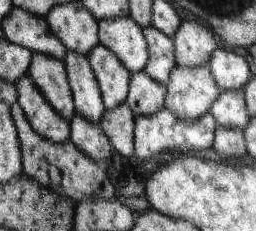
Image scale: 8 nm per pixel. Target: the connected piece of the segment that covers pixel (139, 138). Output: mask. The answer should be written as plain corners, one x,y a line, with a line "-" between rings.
162,109
150,117
135,117
134,127
134,156
138,161
146,161
155,166
156,159
160,153
164,151
180,151
180,153
196,153
196,151
204,151
208,147
212,147
212,139
214,139
214,129
216,129
216,121
213,115
209,113
202,119
196,121
180,120
174,116
168,109

